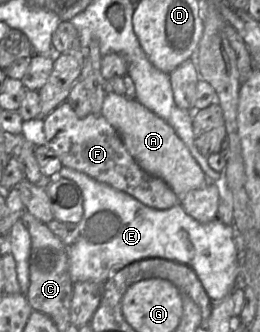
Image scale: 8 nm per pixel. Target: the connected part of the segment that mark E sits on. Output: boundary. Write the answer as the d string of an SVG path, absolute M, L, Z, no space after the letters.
M62 166L58 175L75 182L83 196L83 217L77 224L79 236L73 245L67 247L69 274L73 283L91 281L103 284L112 274L128 264L148 258L162 258L192 268L213 302L221 301L239 285L239 238L233 226L224 224L218 218L206 224L199 223L184 211L180 203L166 210L150 208L131 195L68 167Z

